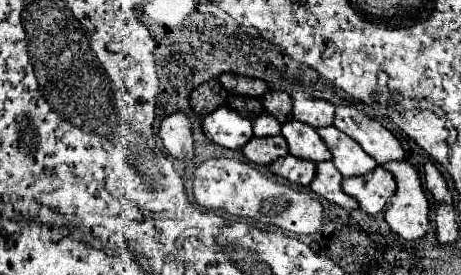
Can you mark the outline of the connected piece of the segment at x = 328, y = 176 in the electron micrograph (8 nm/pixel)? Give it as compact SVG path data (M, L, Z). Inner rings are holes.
M323 161L317 163L317 177L313 179L313 183L309 185L313 193L325 197L327 201L341 205L345 209L357 209L357 201L353 201L353 197L345 195L341 189L341 173L337 173L337 167L331 161Z

